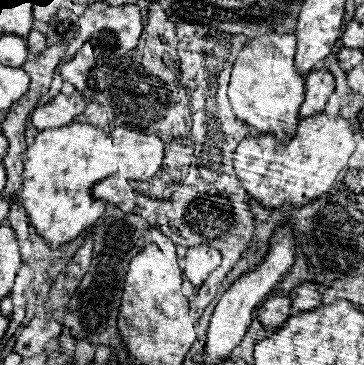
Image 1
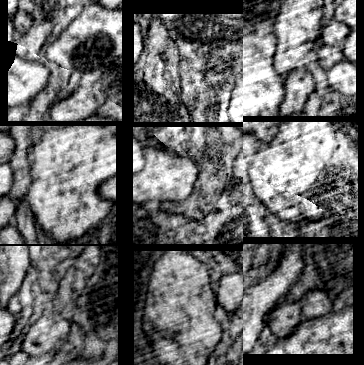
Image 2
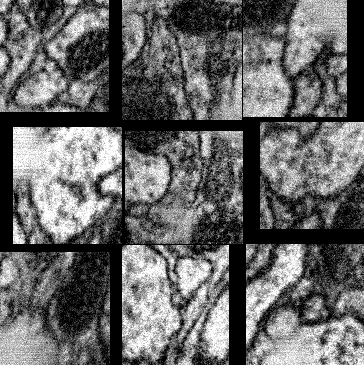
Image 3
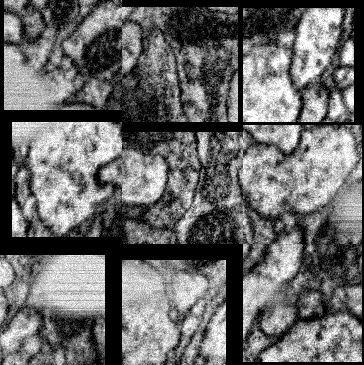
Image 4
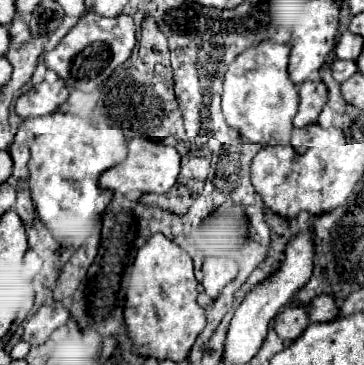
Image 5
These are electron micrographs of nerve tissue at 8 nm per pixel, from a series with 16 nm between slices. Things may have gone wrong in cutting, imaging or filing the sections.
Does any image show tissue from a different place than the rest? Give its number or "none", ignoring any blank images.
none

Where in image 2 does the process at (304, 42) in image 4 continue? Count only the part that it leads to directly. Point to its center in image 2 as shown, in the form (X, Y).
(299, 21)

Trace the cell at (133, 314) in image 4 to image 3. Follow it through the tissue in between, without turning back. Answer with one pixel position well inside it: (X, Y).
(136, 319)

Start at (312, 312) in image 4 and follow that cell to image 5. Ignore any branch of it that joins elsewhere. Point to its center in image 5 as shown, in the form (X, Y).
(323, 309)

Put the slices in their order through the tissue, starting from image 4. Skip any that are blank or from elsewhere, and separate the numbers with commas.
4, 3, 5, 1, 2

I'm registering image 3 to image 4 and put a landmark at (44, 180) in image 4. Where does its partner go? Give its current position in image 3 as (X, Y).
(44, 191)

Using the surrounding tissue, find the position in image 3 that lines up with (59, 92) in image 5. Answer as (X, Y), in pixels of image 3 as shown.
(58, 82)

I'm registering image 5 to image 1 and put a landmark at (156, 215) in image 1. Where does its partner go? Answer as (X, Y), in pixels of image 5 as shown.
(173, 226)

